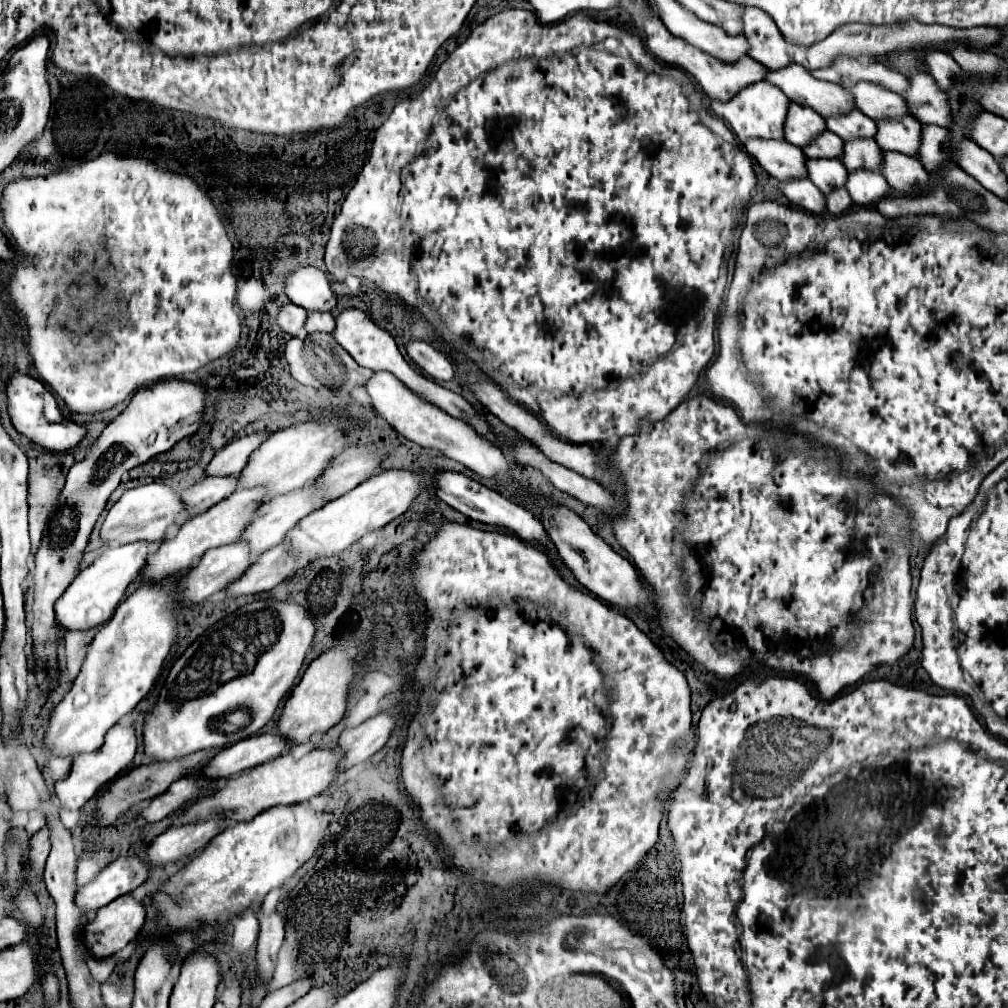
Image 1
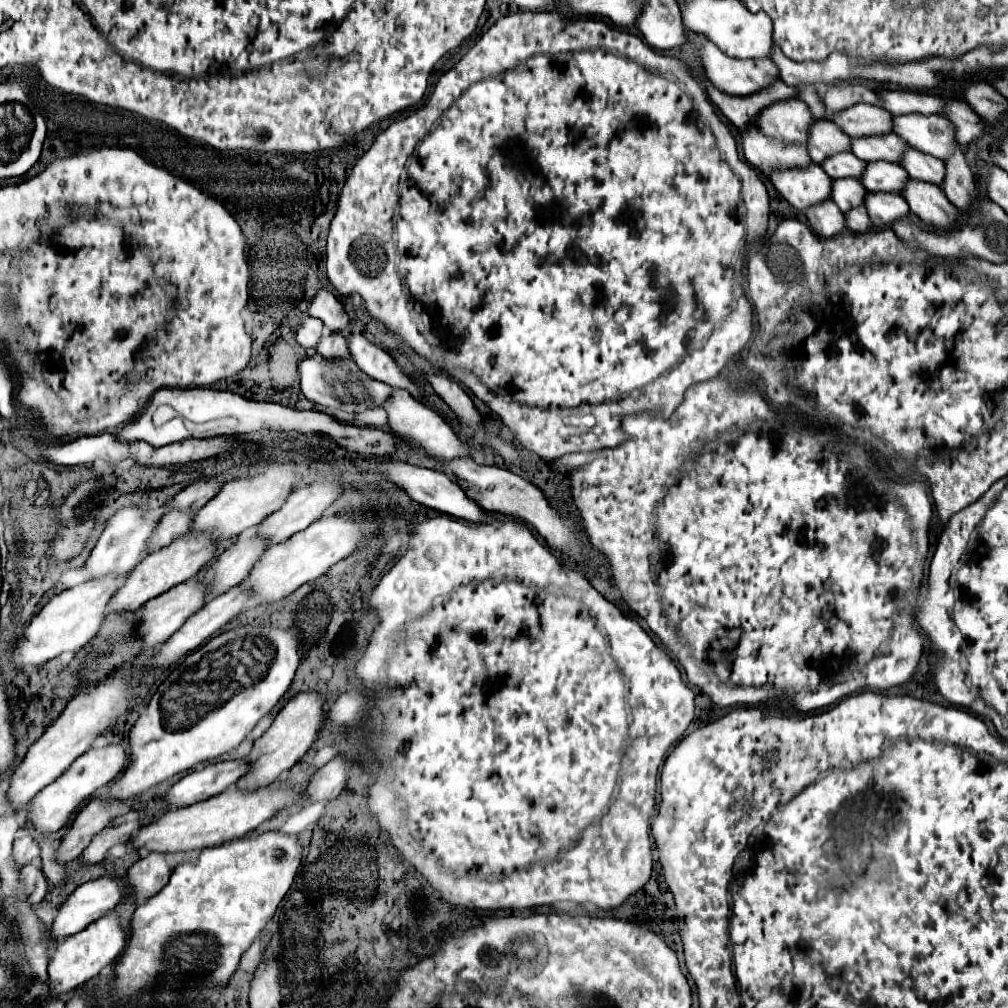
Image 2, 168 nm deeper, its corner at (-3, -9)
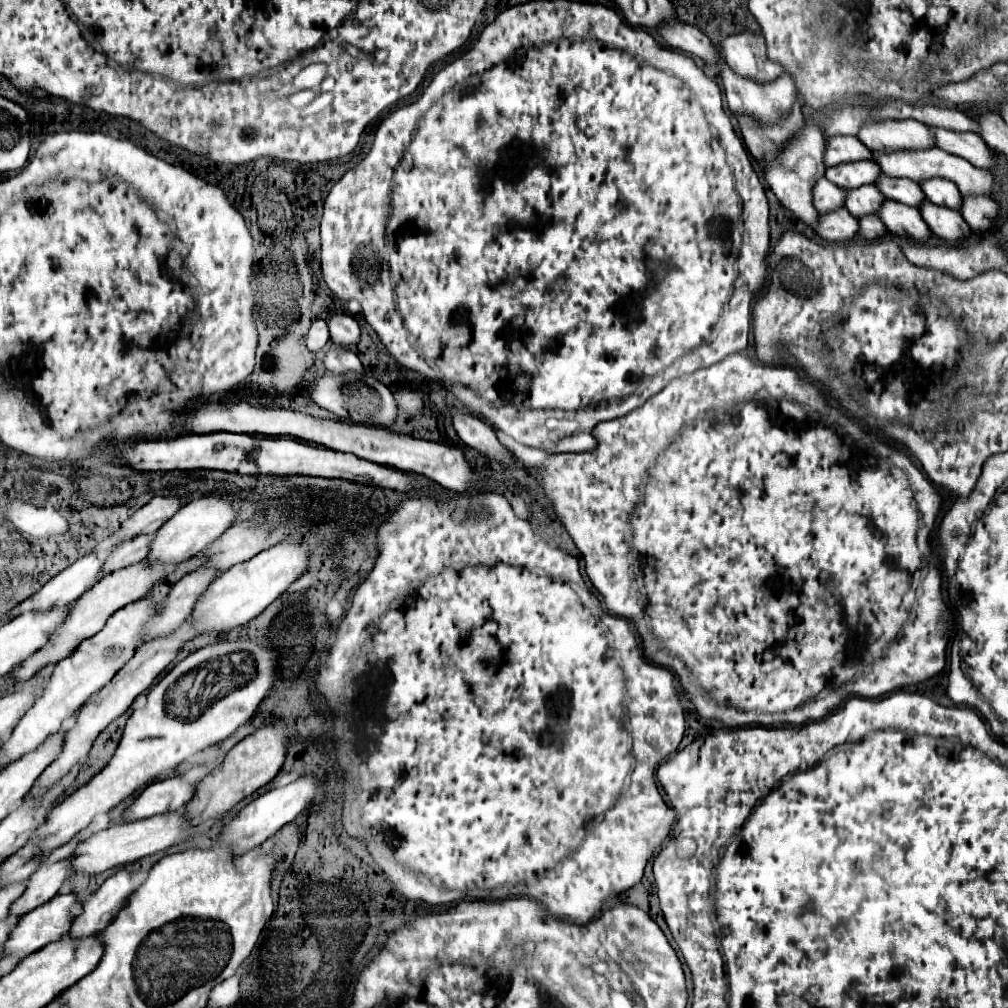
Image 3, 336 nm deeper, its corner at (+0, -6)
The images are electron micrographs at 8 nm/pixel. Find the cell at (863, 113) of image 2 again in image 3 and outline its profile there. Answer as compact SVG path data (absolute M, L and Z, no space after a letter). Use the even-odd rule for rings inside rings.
M866 121L858 133L858 139L872 151L910 151L910 149L930 149L936 145L934 133L914 121Z

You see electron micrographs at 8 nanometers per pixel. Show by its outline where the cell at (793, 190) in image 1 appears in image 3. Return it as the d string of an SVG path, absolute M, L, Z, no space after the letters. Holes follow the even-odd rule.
M838 209L834 213L822 215L814 229L826 241L844 243L852 241L858 235L858 219L852 219L852 215L846 209Z

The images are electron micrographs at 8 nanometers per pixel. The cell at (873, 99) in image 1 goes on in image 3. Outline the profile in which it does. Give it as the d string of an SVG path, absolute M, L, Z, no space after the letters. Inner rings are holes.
M932 129L936 135L936 147L940 147L946 153L964 157L978 169L994 169L996 161L980 135L976 133L956 133L946 129Z

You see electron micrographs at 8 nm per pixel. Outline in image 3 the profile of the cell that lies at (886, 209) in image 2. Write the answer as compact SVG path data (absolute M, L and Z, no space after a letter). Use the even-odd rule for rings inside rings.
M886 199L882 209L878 211L878 217L886 225L886 229L896 237L910 237L914 241L928 241L932 235L930 227L922 219L916 207L906 207L898 201Z

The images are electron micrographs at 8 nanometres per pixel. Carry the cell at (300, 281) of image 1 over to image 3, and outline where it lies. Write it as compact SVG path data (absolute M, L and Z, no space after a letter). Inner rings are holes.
M344 313L332 315L328 321L328 327L330 327L332 343L336 343L344 349L350 349L352 345L356 345L360 341L360 327L358 327L356 319L350 315L344 315Z

